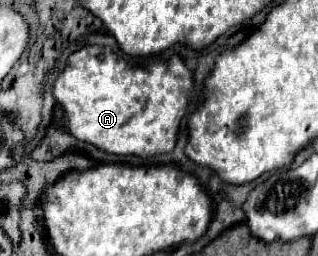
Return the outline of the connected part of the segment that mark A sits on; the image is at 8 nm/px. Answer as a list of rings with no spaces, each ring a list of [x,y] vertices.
[[[85,45],[69,55],[65,69],[53,83],[53,99],[63,113],[57,127],[111,155],[169,153],[193,91],[191,77],[179,55],[147,67],[133,67],[109,47]]]

